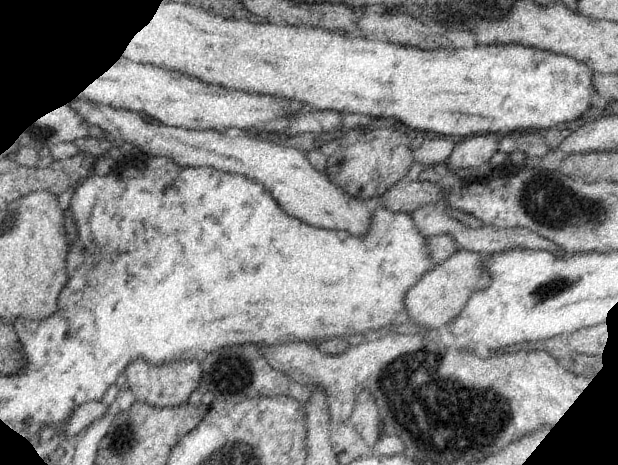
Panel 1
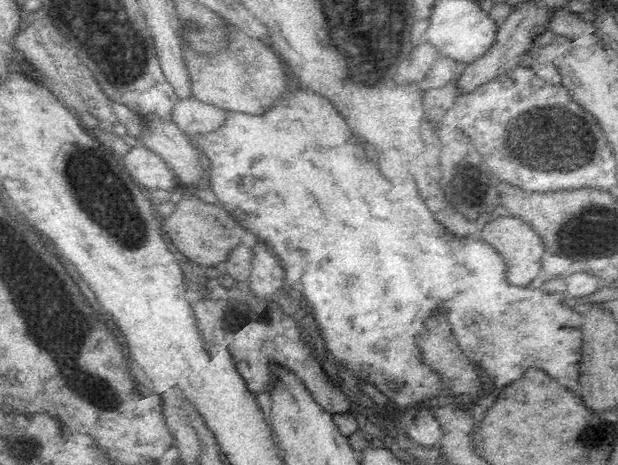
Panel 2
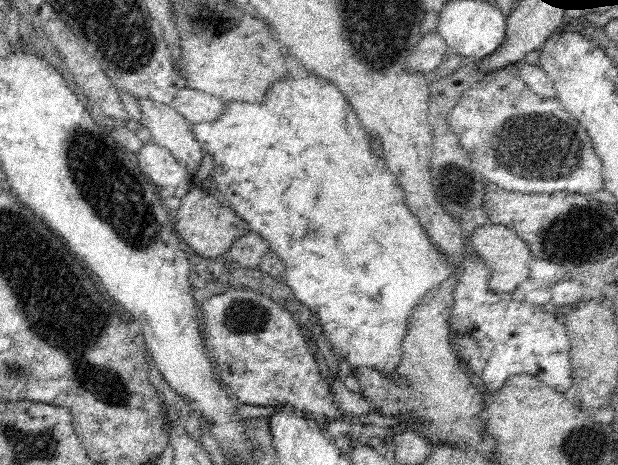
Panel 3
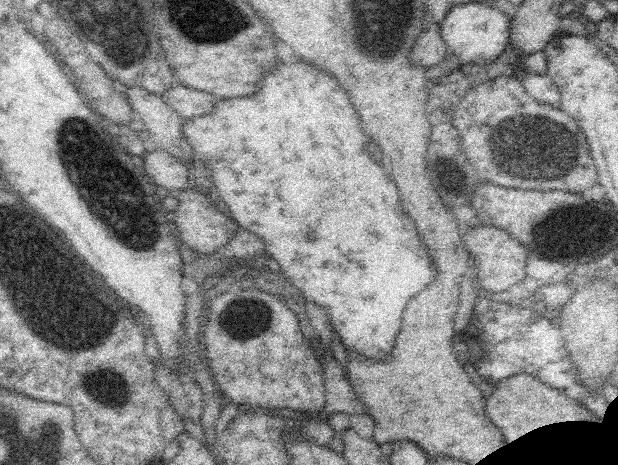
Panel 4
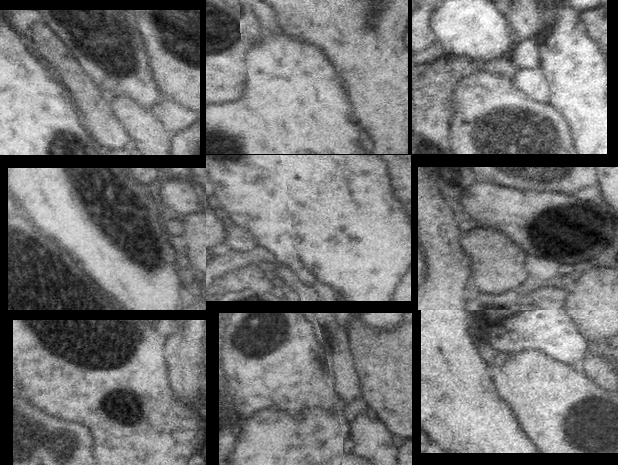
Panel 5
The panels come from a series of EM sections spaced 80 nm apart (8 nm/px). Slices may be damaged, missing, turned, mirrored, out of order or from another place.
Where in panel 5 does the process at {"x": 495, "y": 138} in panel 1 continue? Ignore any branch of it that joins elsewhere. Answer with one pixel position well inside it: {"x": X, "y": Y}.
{"x": 182, "y": 197}

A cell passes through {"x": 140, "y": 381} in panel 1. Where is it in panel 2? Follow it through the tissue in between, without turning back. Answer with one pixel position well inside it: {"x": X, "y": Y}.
{"x": 521, "y": 246}

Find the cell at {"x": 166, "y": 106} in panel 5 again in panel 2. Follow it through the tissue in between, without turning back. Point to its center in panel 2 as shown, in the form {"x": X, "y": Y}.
{"x": 192, "y": 116}

